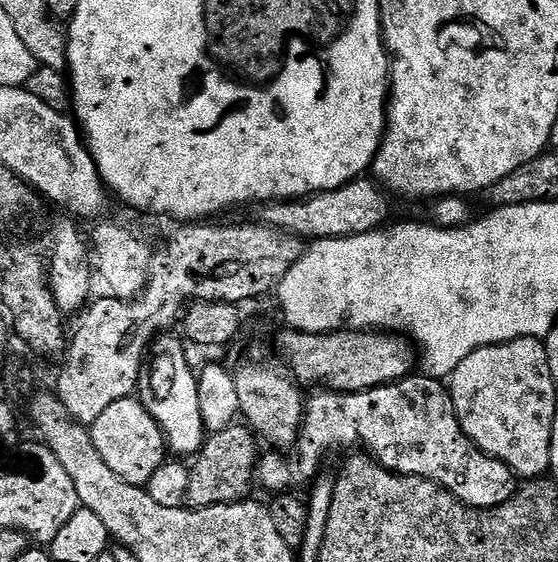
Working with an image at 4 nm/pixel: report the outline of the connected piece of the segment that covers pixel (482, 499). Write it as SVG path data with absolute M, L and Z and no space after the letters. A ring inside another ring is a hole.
M412 375L410 377L404 377L402 381L395 381L392 385L378 385L375 389L366 389L360 393L332 393L330 391L315 391L312 397L308 396L305 401L305 408L303 410L303 425L300 427L298 441L293 446L293 454L291 458L287 458L282 452L279 451L267 451L258 458L257 468L257 481L261 483L267 489L272 489L272 494L278 495L284 491L294 490L294 485L306 486L308 483L316 480L319 468L323 465L323 460L326 459L330 453L339 453L342 449L351 449L347 451L355 451L362 447L370 456L374 457L380 465L383 465L391 473L404 473L410 477L424 477L429 479L433 483L442 485L452 495L454 495L459 501L464 501L467 505L472 505L474 509L488 509L489 507L497 507L501 503L505 503L515 493L517 488L516 482L513 480L513 474L509 466L505 463L501 463L497 459L493 459L489 455L485 455L478 449L469 438L463 434L463 429L459 425L459 420L455 414L455 408L451 402L451 395L448 386L444 384L442 380L429 377L426 375Z

